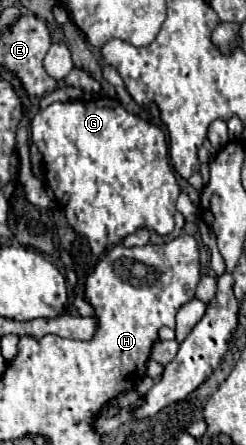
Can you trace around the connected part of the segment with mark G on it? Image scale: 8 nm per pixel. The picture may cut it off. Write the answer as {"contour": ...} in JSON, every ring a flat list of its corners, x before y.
{"contour":[[103,97,97,101,51,103,31,119,29,127,31,141,37,145,47,165,47,185,53,189,55,199,63,205,73,231,89,241,95,259,139,229,147,229,157,235,173,233,175,203,181,189,173,167,169,165,165,131,159,125,127,111,117,99]]}

